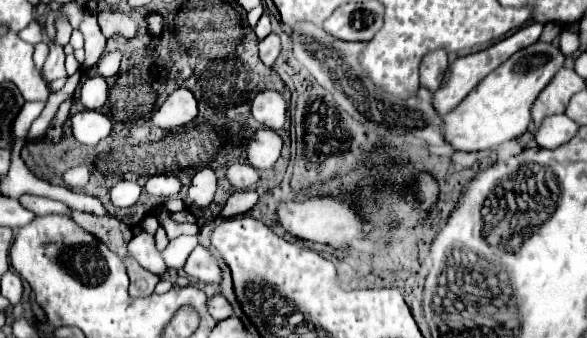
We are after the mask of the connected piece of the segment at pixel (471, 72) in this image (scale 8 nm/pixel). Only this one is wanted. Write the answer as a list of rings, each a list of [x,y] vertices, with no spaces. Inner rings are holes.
[[[532,22],[532,24],[528,24],[528,26],[520,28],[520,30],[516,30],[514,34],[506,36],[504,40],[492,44],[490,48],[486,48],[486,50],[482,50],[482,52],[476,52],[476,54],[462,56],[462,58],[458,58],[454,64],[450,64],[448,74],[446,74],[446,78],[444,78],[444,82],[442,82],[442,86],[440,86],[440,90],[434,92],[434,108],[438,110],[438,114],[444,116],[444,114],[448,114],[450,110],[454,110],[454,108],[478,86],[478,82],[480,82],[482,78],[486,78],[492,70],[496,70],[502,62],[506,62],[514,52],[518,52],[518,50],[522,50],[522,48],[534,44],[534,42],[540,38],[540,34],[542,34],[542,24],[540,24],[540,22]]]

